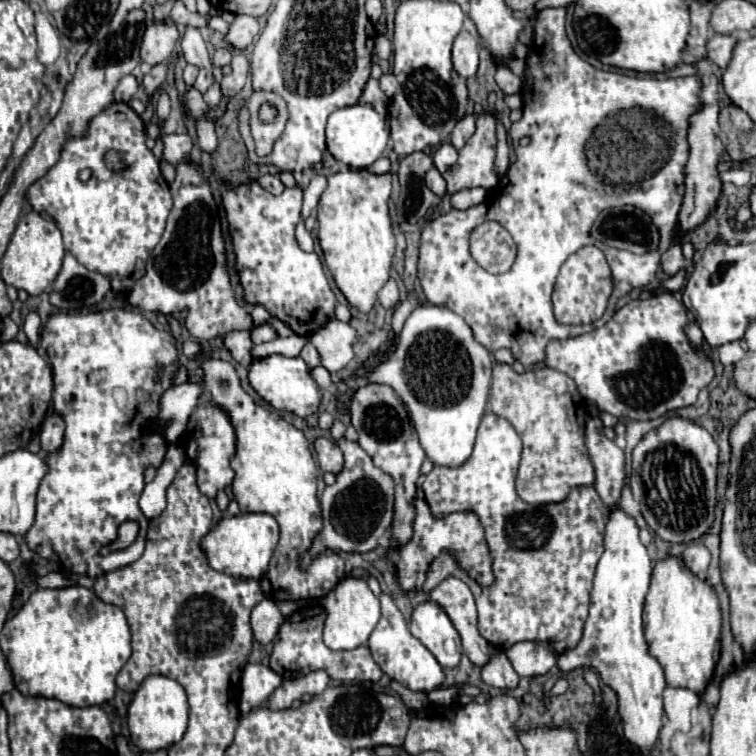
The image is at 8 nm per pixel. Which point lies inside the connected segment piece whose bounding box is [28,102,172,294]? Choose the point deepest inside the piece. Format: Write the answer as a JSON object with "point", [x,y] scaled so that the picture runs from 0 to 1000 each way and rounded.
{"point":[147,295]}

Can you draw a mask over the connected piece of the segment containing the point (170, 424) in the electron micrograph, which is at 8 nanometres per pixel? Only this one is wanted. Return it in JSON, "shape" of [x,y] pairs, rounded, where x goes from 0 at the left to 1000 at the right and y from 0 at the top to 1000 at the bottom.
{"shape":[[[257,503],[233,508],[214,521],[209,558],[220,561],[222,585],[233,585],[241,577],[251,548],[262,537],[265,524],[267,524],[267,508],[257,505]]]}

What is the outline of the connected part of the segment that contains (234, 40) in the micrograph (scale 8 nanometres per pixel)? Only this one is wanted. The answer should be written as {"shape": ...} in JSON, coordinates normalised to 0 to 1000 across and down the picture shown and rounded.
{"shape":[[[312,21],[304,32],[304,40],[296,45],[296,53],[307,63],[325,63],[331,61],[341,48],[341,29],[336,21]]]}

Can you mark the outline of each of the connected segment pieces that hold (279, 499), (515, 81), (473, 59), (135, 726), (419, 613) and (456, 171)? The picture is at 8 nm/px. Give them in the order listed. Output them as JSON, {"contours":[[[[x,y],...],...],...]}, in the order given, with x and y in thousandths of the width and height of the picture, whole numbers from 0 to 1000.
{"contours":[[[[275,474],[270,487],[270,521],[294,537],[312,566],[312,603],[307,606],[310,638],[307,651],[317,667],[317,677],[352,677],[365,685],[370,696],[370,717],[352,759],[344,765],[344,778],[352,791],[362,796],[429,791],[456,762],[456,742],[447,730],[431,730],[418,738],[405,754],[394,749],[394,733],[407,725],[407,706],[426,701],[426,680],[421,664],[421,622],[407,595],[402,574],[389,566],[368,545],[352,542],[317,513],[315,495],[304,479]]],[[[661,87],[661,90],[656,93],[656,111],[659,111],[659,116],[661,116],[667,124],[683,124],[683,122],[688,122],[690,106],[688,106],[677,93]]],[[[611,40],[598,61],[598,85],[611,103],[624,103],[632,93],[632,53]]],[[[198,894],[188,905],[188,910],[177,918],[175,931],[169,937],[169,960],[172,960],[172,976],[188,995],[204,995],[225,989],[230,981],[235,981],[249,958],[249,926],[243,918],[243,910],[220,894]]],[[[571,794],[548,804],[542,817],[542,836],[574,865],[587,884],[601,884],[611,868],[608,841],[601,833],[593,812]]],[[[638,151],[630,161],[627,180],[606,198],[606,212],[595,220],[585,235],[593,243],[593,257],[601,257],[614,249],[656,249],[659,233],[653,228],[656,206],[656,175],[653,175],[653,151]]]]}

